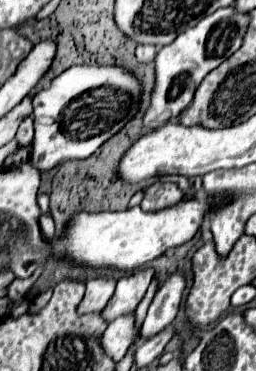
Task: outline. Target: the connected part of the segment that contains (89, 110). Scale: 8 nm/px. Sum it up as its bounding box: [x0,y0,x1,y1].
[30,66,140,172]

